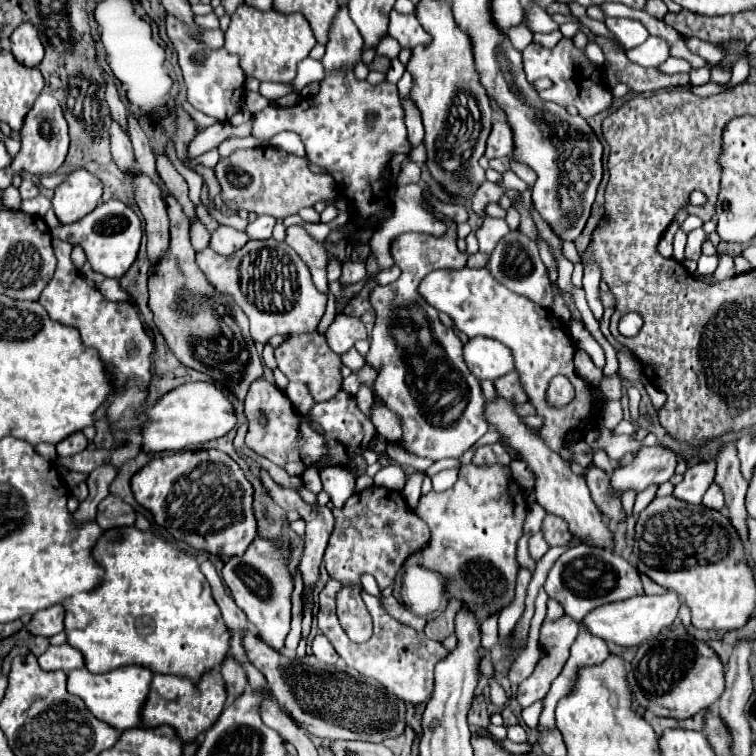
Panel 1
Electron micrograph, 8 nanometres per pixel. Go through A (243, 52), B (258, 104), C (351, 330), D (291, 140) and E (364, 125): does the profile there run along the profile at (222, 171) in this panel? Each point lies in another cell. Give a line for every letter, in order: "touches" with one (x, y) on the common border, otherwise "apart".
A: apart
B: apart
C: apart
D: touches (285, 151)
E: touches (334, 182)

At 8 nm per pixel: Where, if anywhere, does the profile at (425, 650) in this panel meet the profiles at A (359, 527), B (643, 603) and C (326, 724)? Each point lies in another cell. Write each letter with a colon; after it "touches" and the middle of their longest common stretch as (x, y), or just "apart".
A: touches (338, 616)
B: apart
C: touches (381, 684)

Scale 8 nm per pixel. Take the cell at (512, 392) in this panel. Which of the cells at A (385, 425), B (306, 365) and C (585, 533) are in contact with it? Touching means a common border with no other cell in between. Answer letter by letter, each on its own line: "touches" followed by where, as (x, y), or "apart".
A: apart
B: apart
C: touches (506, 400)

